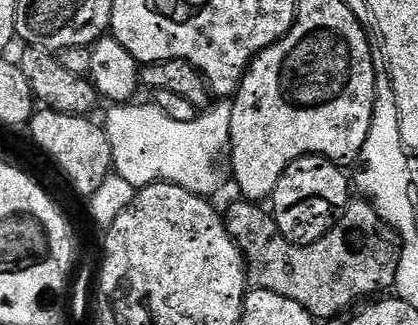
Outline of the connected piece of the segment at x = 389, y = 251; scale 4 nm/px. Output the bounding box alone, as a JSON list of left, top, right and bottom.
[224,197,402,309]

